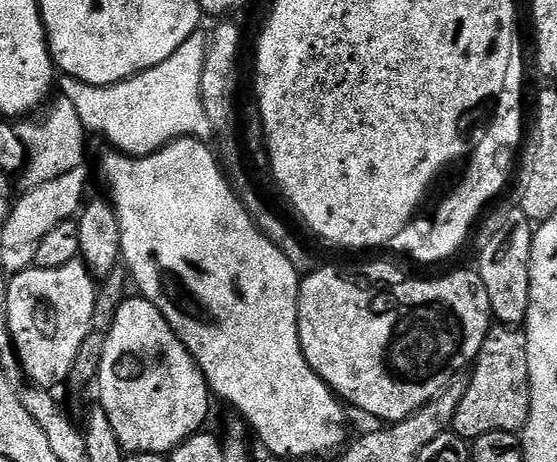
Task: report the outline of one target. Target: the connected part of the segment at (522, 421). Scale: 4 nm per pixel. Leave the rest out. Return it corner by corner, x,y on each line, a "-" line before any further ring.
493,326
488,329
486,342
482,342
482,350
476,356
472,376
467,377
466,394
462,394
462,402
458,406
458,414
454,414
451,431
457,432
466,441
477,440
482,434
491,432
523,433
526,422
530,418
530,366
526,354
528,339
516,326

